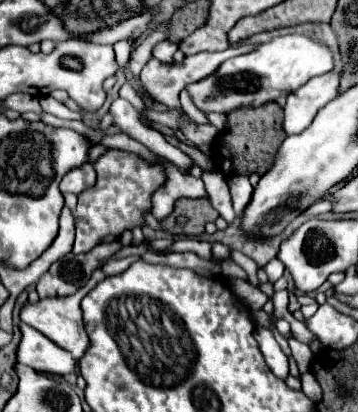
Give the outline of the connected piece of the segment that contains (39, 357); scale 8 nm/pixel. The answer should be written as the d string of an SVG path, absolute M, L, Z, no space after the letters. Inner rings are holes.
M20 323L22 329L22 343L18 347L18 363L32 367L38 373L52 373L52 375L68 375L76 373L78 361L62 347L52 343L34 327Z

